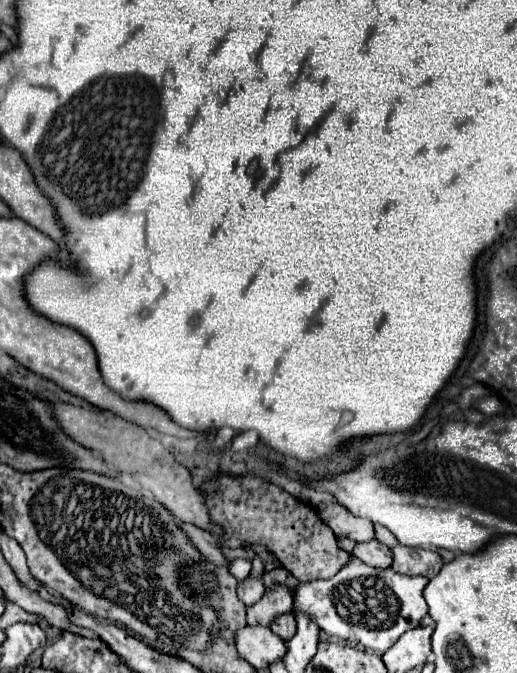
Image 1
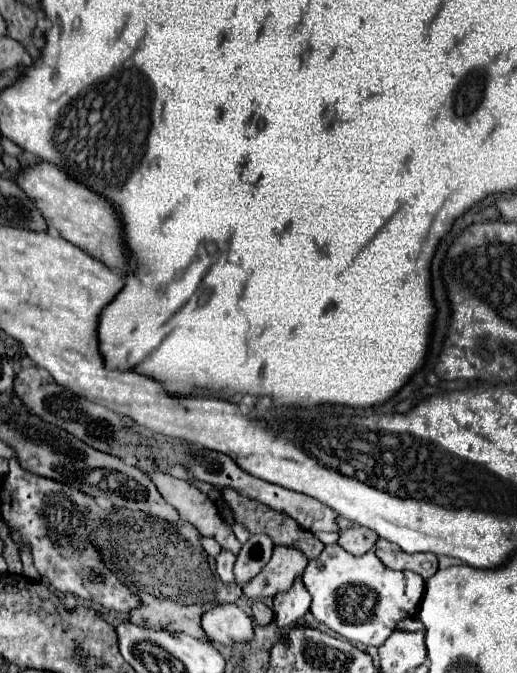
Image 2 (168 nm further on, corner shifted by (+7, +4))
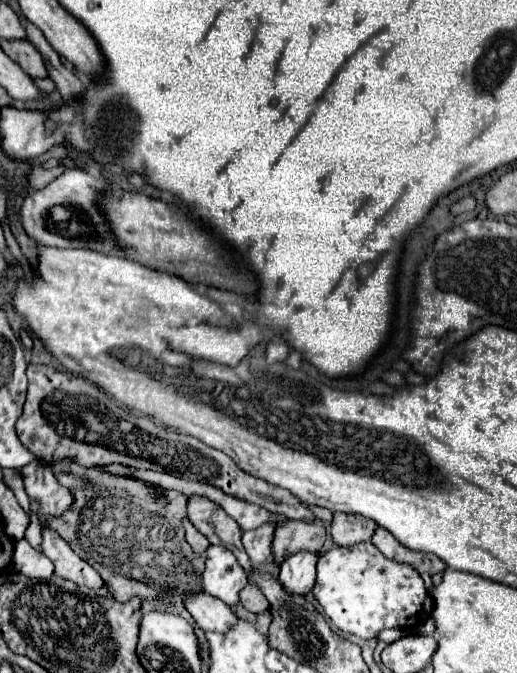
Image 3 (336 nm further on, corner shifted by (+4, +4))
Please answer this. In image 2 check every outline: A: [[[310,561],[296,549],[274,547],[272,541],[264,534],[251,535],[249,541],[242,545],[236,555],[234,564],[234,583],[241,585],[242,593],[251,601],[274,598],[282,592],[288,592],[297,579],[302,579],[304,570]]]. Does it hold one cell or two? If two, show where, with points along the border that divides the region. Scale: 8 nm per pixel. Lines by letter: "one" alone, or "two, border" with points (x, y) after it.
A: two, border (274, 547), (268, 562), (251, 581), (241, 586)

